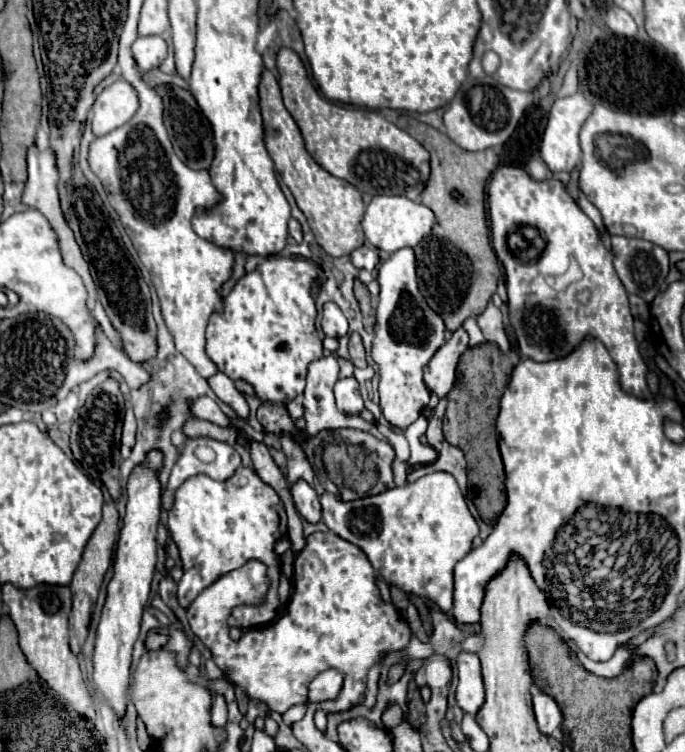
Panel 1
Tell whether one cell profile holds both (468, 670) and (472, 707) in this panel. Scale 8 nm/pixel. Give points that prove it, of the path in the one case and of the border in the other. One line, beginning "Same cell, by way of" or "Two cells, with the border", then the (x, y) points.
Same cell, by way of (467, 703)

